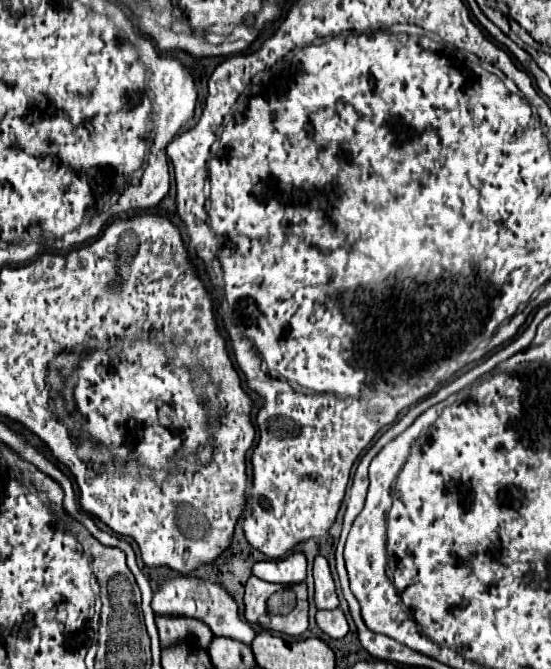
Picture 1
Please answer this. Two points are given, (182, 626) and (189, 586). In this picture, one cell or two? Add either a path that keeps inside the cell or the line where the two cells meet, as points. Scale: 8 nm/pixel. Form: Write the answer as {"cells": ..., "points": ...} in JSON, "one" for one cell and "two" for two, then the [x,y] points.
{"cells":"two","points":[[156,614],[193,616],[194,618],[204,621],[206,623],[206,626],[209,626],[211,628],[211,631],[213,632],[214,636]]}

